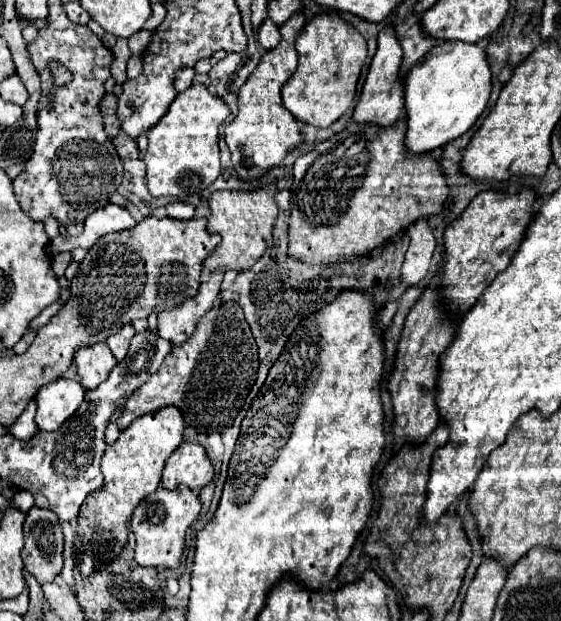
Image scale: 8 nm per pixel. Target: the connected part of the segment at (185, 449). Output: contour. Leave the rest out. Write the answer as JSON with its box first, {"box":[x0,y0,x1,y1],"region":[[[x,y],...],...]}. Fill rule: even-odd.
{"box":[161,443,213,491],"region":[[[183,443],[167,459],[163,469],[161,485],[175,489],[177,485],[187,485],[191,491],[199,491],[213,479],[213,465],[207,451],[199,443]]]}

